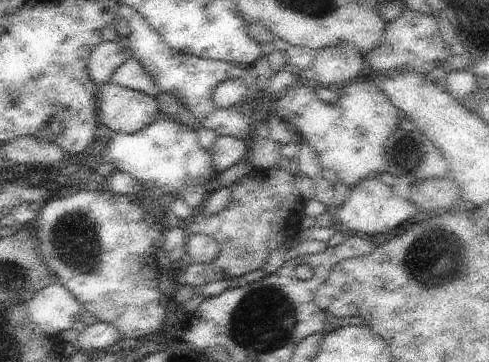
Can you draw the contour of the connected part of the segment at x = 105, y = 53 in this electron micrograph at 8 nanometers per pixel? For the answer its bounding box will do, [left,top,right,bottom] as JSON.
[88,40,133,87]

